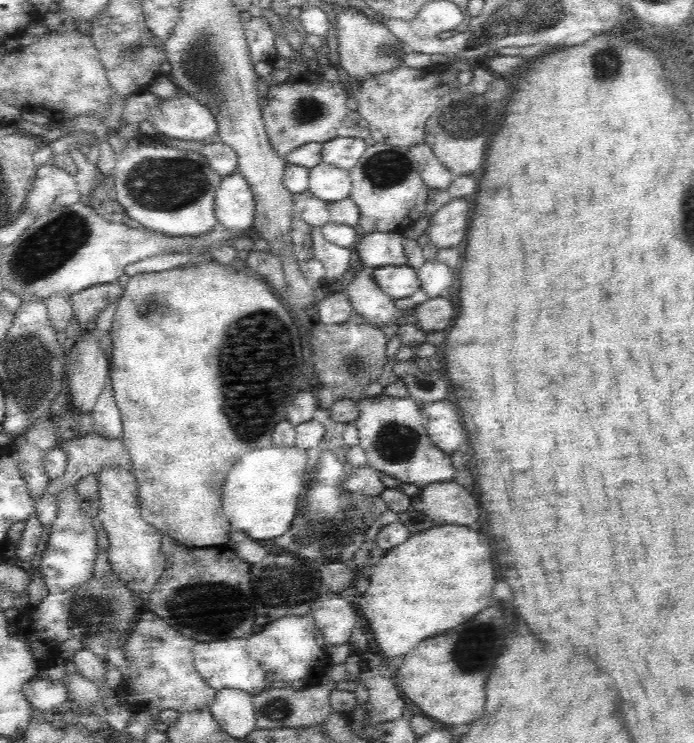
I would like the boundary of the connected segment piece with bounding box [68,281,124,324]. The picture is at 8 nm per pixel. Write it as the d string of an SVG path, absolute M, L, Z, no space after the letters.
M118 281L109 285L96 285L85 288L80 292L71 294L68 299L73 309L76 320L81 324L94 324L98 316L108 308L108 304L118 303L124 288Z

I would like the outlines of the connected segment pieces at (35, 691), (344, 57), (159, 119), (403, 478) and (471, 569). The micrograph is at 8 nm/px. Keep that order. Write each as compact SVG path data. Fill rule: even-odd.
M38 677L25 682L22 686L22 693L24 693L32 708L46 714L59 711L61 704L69 698L66 685L64 685L64 694L58 694L58 690L54 686L50 686L50 682Z
M354 8L347 9L336 17L336 38L338 38L338 52L340 66L349 76L354 76L359 82L375 74L382 74L403 64L404 54L409 50L398 40L390 29L378 18L368 11L359 11Z
M181 93L167 99L159 97L148 121L158 133L182 140L216 139L218 130L218 121L207 106Z
M384 392L374 397L364 397L357 401L359 416L355 423L359 446L365 452L368 466L382 475L388 474L402 483L415 484L422 489L432 483L454 481L457 470L450 459L451 454L430 442L418 403L410 397L388 397Z
M450 525L433 526L426 530L418 531L418 534L409 536L404 544L400 544L400 546L388 550L386 556L376 564L376 568L373 568L374 574L368 578L370 581L368 590L354 600L354 605L358 609L358 613L370 622L369 630L376 639L376 644L378 648L380 648L380 654L390 659L394 658L394 656L404 656L404 654L408 654L420 640L430 638L430 636L436 636L438 632L446 632L446 630L454 628L456 624L460 624L462 620L466 620L468 616L480 612L486 604L492 604L490 598L492 598L492 586L494 586L494 582L496 582L496 574L494 574L494 564L492 564L492 562L486 562L490 556L492 556L492 554L490 554L490 544L486 542L486 536L484 536L484 534L480 534L480 532L476 532L476 530L470 530L470 528L466 528L466 526Z

